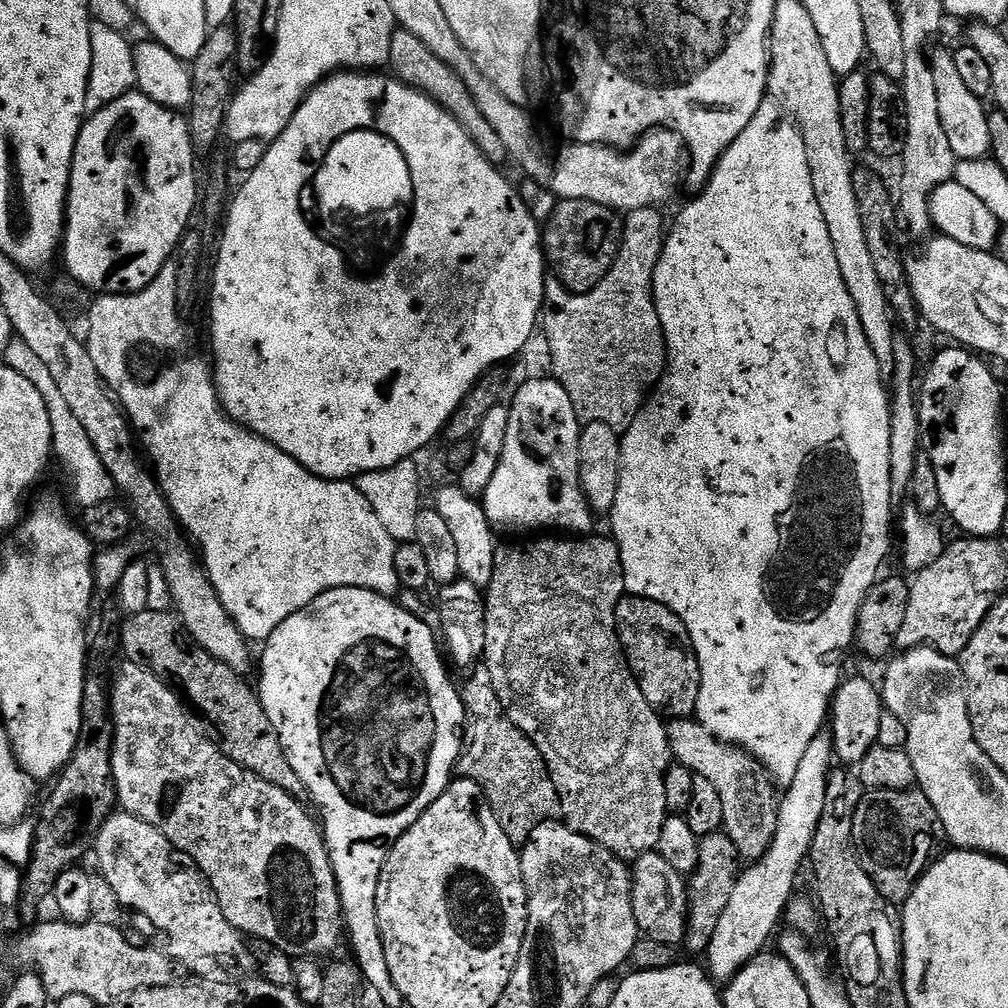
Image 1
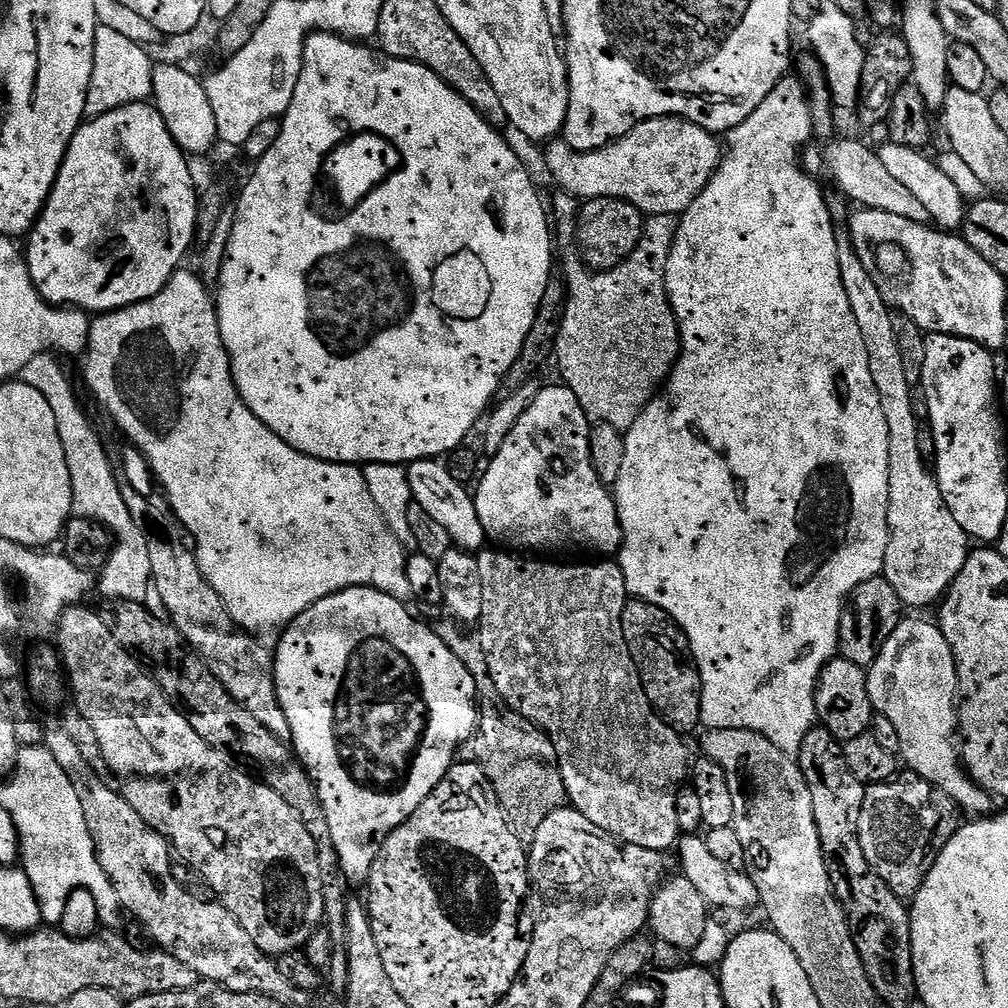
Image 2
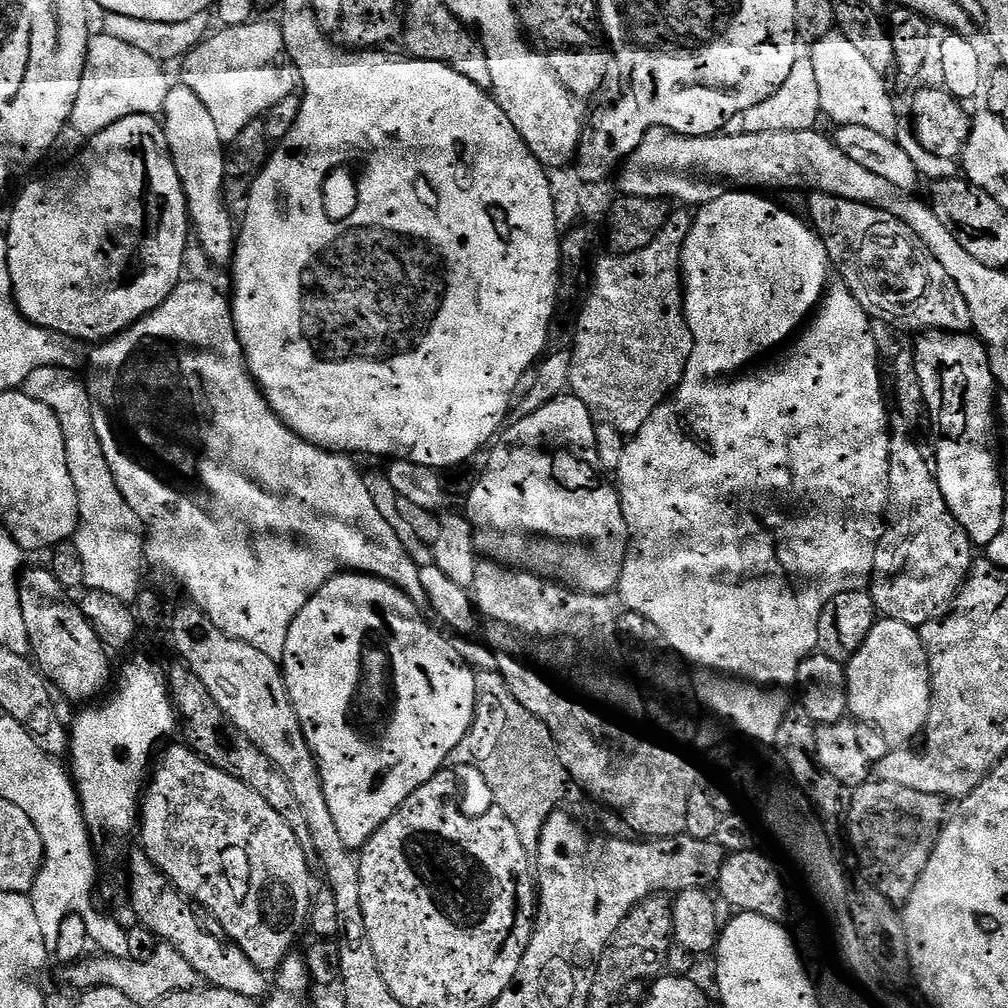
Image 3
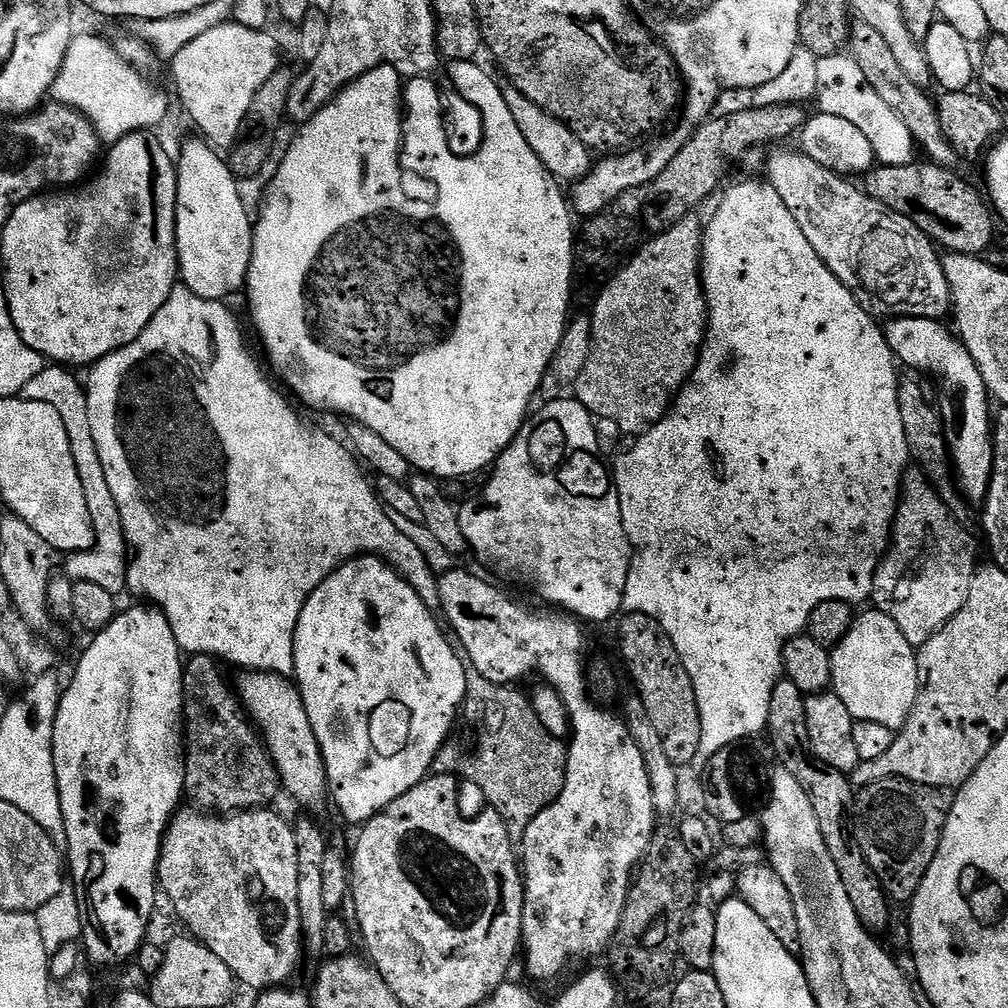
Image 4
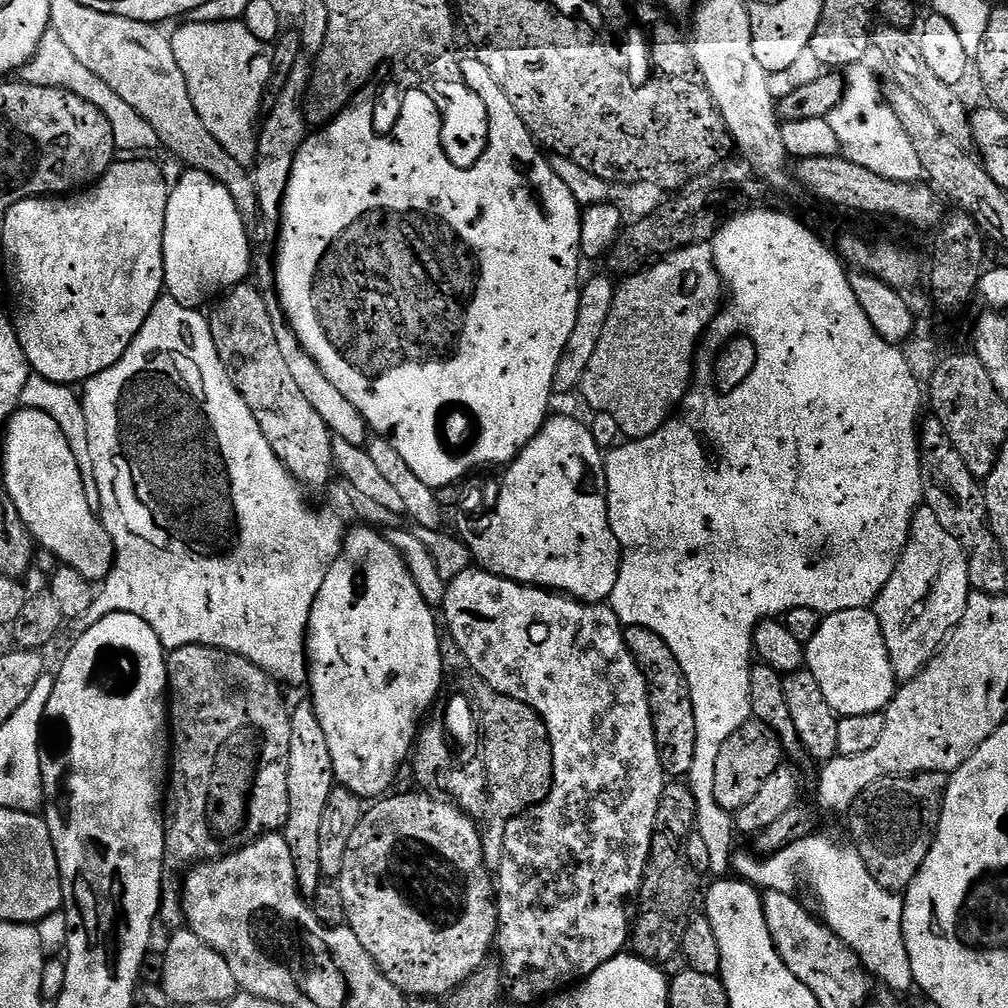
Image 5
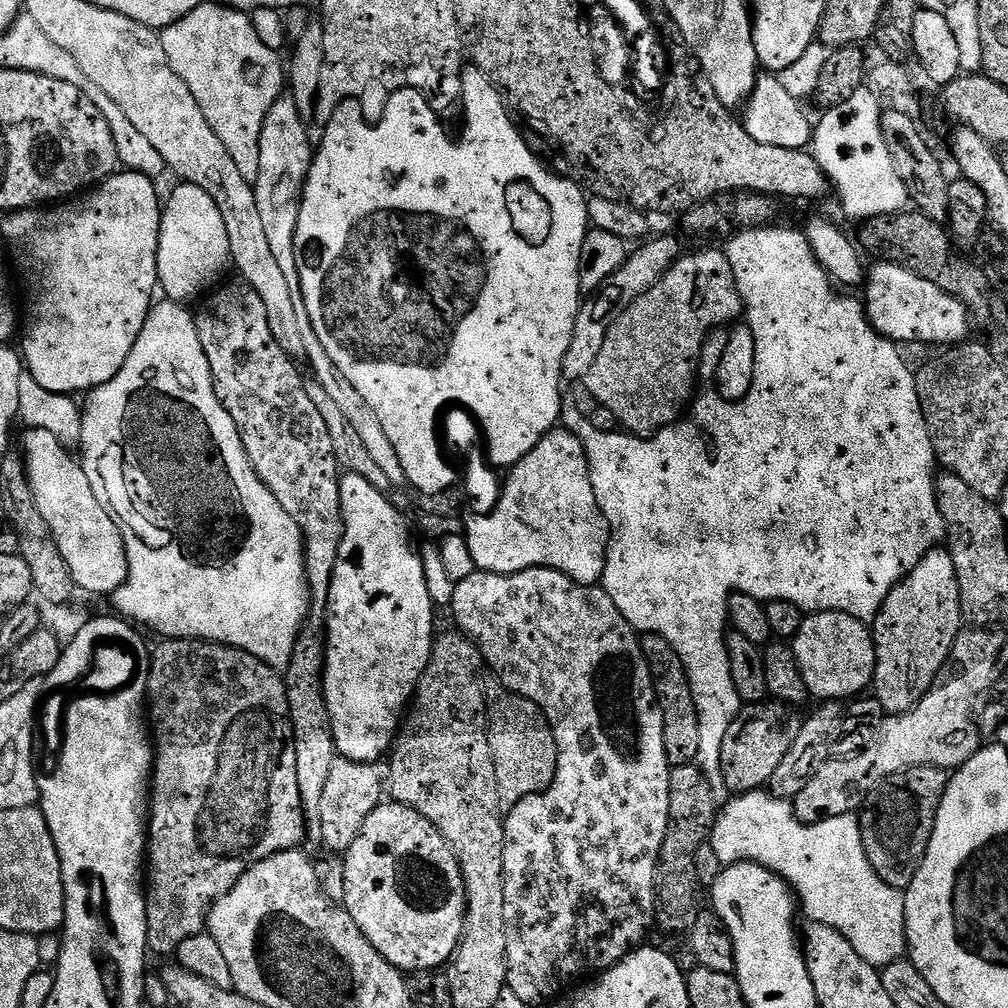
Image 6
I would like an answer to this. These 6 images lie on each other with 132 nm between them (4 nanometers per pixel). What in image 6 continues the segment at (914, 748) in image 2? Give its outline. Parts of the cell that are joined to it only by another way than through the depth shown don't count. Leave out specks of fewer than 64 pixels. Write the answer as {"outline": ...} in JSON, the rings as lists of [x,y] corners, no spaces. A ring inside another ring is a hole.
{"outline":[[[812,612],[805,615],[802,630],[798,630],[795,640],[791,641],[792,653],[796,656],[802,670],[809,693],[820,696],[821,701],[847,701],[861,695],[864,687],[873,683],[876,674],[876,644],[872,640],[873,629],[865,621],[854,618],[845,612]]]}

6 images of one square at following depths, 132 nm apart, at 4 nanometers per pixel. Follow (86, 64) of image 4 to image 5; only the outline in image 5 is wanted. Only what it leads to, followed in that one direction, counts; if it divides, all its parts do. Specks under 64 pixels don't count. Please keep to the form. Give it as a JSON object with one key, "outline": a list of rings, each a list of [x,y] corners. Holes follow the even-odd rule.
{"outline":[[[50,30],[44,35],[38,50],[24,63],[23,68],[19,69],[18,76],[25,84],[46,86],[47,88],[65,88],[66,91],[78,94],[78,98],[82,98],[98,110],[102,110],[102,114],[106,114],[106,122],[110,122],[112,143],[119,151],[120,148],[124,151],[121,153],[148,154],[151,153],[148,152],[151,148],[159,149],[161,147],[154,126],[150,126],[150,122],[146,122],[146,118],[142,118],[142,114],[138,114],[138,110],[134,110],[134,106],[122,102],[122,98],[118,98],[118,94],[114,94],[114,90],[110,90],[110,86],[106,86],[106,82],[102,82],[102,78],[98,78],[98,74],[86,70],[86,66],[82,66],[82,62],[78,62],[78,58],[74,58],[74,54],[70,54],[66,42],[62,42],[62,38],[58,38],[56,32]]]}

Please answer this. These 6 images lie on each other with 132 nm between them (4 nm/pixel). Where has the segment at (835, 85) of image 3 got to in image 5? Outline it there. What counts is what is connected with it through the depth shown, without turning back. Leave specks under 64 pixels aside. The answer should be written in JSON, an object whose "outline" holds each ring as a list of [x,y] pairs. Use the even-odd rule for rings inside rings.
{"outline":[[[867,63],[852,64],[843,73],[844,97],[838,106],[827,116],[828,125],[834,134],[838,134],[840,152],[850,162],[858,166],[866,166],[866,170],[874,170],[874,174],[882,174],[882,178],[916,182],[924,176],[922,162],[918,162],[918,154],[914,154],[914,145],[906,138],[906,130],[902,130],[902,122],[898,122],[898,114],[884,97],[882,84],[867,68]]]}

